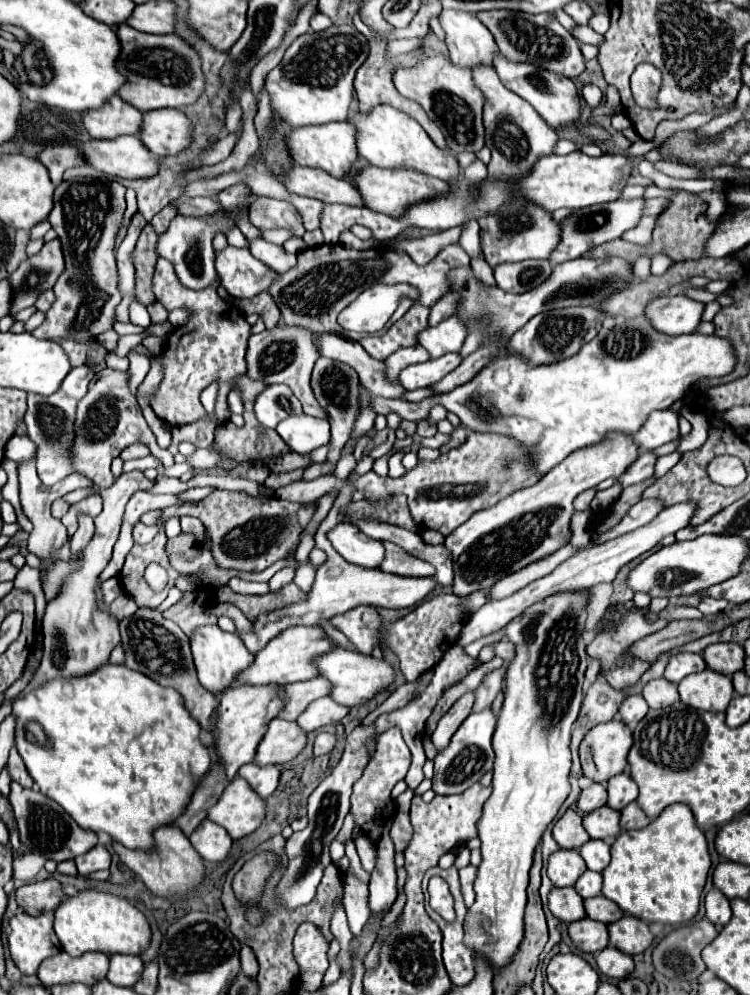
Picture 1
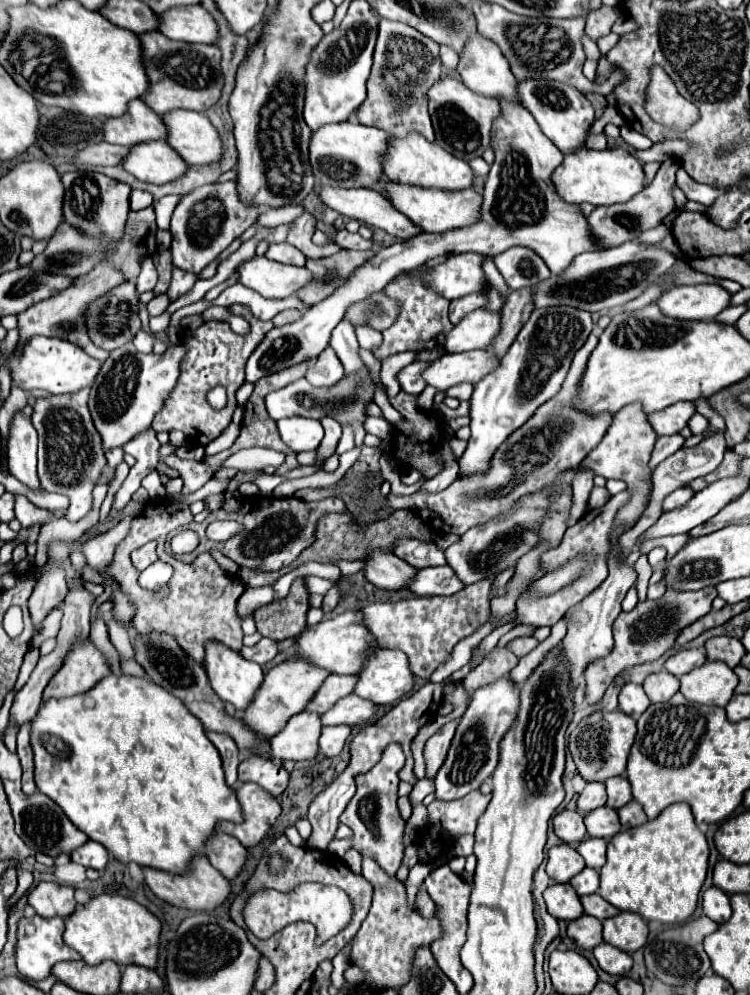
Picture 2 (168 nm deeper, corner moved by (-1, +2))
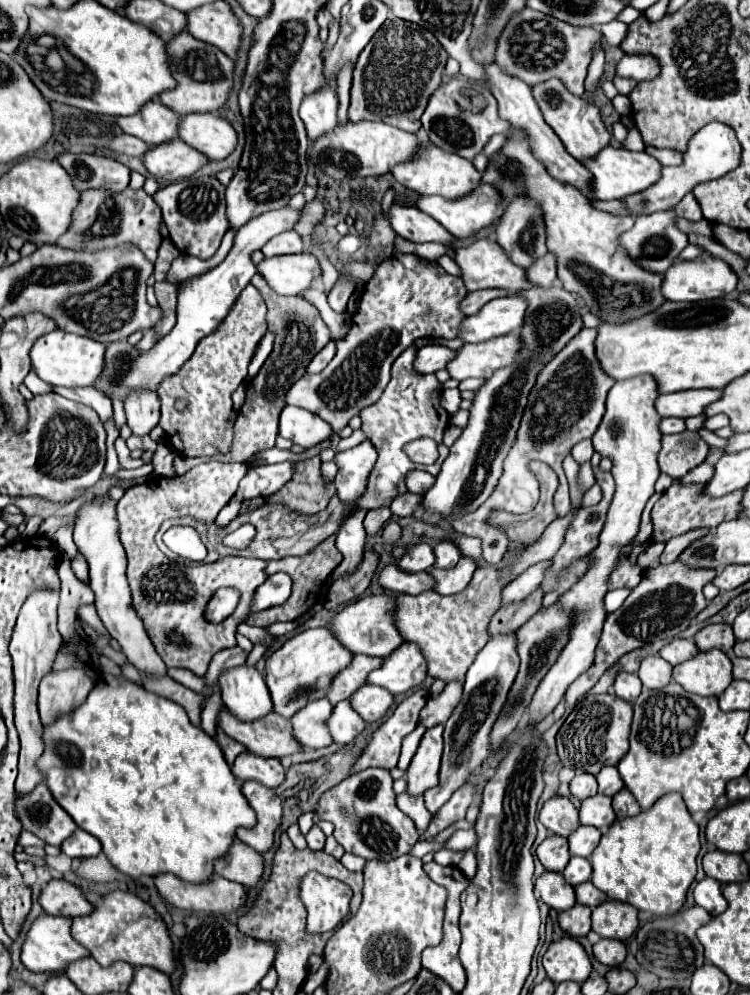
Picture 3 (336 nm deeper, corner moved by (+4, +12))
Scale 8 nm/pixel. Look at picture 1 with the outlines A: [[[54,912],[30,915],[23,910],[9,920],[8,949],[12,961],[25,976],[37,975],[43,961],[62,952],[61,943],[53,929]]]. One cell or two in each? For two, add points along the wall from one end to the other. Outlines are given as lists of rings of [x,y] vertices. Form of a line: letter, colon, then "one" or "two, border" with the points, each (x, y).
A: one

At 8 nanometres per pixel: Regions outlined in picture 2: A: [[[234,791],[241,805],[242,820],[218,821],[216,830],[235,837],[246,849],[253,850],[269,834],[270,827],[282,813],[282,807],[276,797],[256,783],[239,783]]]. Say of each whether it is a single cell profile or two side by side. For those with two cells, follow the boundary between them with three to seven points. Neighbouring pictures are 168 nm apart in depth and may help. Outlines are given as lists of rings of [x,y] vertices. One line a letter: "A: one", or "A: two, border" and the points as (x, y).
A: one

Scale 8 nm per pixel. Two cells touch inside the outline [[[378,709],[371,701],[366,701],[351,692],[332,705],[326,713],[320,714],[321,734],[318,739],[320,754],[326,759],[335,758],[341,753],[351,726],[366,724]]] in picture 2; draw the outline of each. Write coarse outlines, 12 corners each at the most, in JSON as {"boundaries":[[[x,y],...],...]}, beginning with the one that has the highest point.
{"boundaries":[[[351,692],[320,714],[322,726],[366,724],[378,707]],[[348,725],[322,726],[320,754],[335,758],[351,731]]]}

